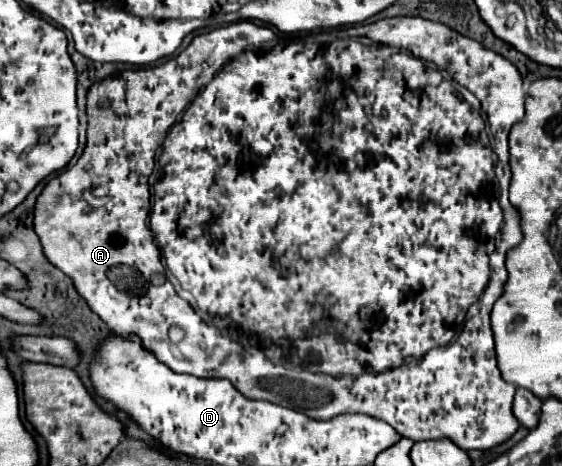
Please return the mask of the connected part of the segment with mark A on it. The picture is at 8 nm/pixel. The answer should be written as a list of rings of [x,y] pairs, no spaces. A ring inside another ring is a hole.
[[[396,16],[396,18],[378,20],[378,22],[372,22],[372,24],[352,26],[352,28],[350,28],[350,34],[352,34],[352,36],[366,36],[366,38],[378,42],[378,44],[362,44],[362,42],[356,42],[354,38],[346,38],[346,40],[338,40],[338,38],[336,38],[336,40],[332,40],[330,44],[318,44],[318,42],[308,42],[308,40],[296,40],[296,42],[288,42],[288,44],[276,44],[276,46],[270,48],[270,52],[268,52],[268,48],[258,48],[258,50],[244,52],[246,46],[258,46],[262,42],[275,38],[275,34],[272,32],[272,28],[256,26],[254,22],[241,20],[234,22],[234,24],[228,24],[228,26],[218,27],[212,30],[212,32],[202,34],[202,36],[196,36],[184,52],[180,52],[178,56],[170,58],[170,60],[164,62],[164,64],[156,64],[156,66],[148,66],[148,68],[138,68],[138,70],[124,70],[124,72],[120,72],[120,74],[114,74],[112,78],[106,78],[106,80],[102,80],[102,82],[92,84],[92,88],[88,90],[88,100],[86,100],[86,116],[88,116],[88,142],[86,142],[86,148],[84,148],[82,156],[78,158],[78,162],[76,162],[74,166],[66,168],[62,174],[58,174],[56,178],[48,180],[48,184],[44,186],[44,190],[42,190],[42,194],[38,196],[36,206],[34,206],[34,230],[36,230],[38,238],[40,238],[44,256],[50,260],[50,264],[54,264],[58,270],[62,270],[66,276],[72,278],[72,282],[74,282],[74,286],[76,286],[76,292],[86,300],[86,304],[90,306],[90,310],[92,310],[94,314],[98,314],[98,316],[106,322],[106,326],[108,326],[112,332],[126,332],[126,336],[128,336],[128,334],[140,336],[142,344],[146,344],[146,348],[150,348],[152,352],[156,352],[158,360],[162,360],[162,362],[164,362],[168,368],[172,368],[174,372],[188,372],[188,374],[194,374],[194,376],[216,376],[216,378],[226,378],[226,380],[230,380],[230,382],[234,384],[234,388],[236,388],[238,392],[242,392],[246,398],[268,400],[268,402],[274,402],[274,404],[280,404],[280,406],[288,406],[288,408],[294,408],[294,410],[300,410],[300,412],[308,412],[308,416],[314,418],[314,420],[330,420],[330,418],[334,418],[334,416],[338,416],[338,414],[362,412],[362,414],[368,414],[368,416],[374,416],[374,418],[380,418],[380,420],[388,422],[400,436],[410,438],[410,440],[414,440],[414,442],[418,442],[418,440],[440,440],[440,438],[448,438],[448,440],[452,440],[452,442],[454,442],[458,448],[462,448],[462,450],[488,450],[488,448],[492,448],[492,446],[502,444],[504,440],[508,440],[508,438],[518,430],[518,426],[520,426],[518,420],[516,420],[516,416],[512,414],[512,400],[514,400],[514,390],[516,390],[516,386],[510,384],[510,382],[504,382],[502,376],[500,376],[500,370],[498,370],[498,366],[496,366],[494,340],[492,340],[494,336],[492,336],[492,330],[490,330],[490,308],[482,306],[482,296],[484,296],[486,286],[488,286],[488,280],[490,280],[490,254],[494,252],[494,240],[496,240],[496,234],[498,234],[500,224],[502,224],[502,220],[504,220],[502,210],[506,212],[506,220],[504,220],[504,226],[502,226],[502,240],[498,240],[498,246],[516,246],[516,242],[520,242],[520,224],[518,224],[518,212],[516,212],[516,208],[508,202],[508,184],[510,184],[508,152],[506,152],[506,164],[498,164],[498,180],[496,180],[494,164],[498,162],[498,156],[494,154],[494,150],[492,150],[492,146],[490,146],[490,140],[488,140],[488,136],[486,136],[484,120],[480,118],[480,112],[478,112],[476,108],[472,108],[472,106],[464,100],[464,96],[462,96],[458,84],[462,84],[464,88],[468,88],[468,90],[480,100],[482,110],[490,116],[490,126],[492,126],[494,140],[508,140],[510,128],[512,128],[516,122],[520,122],[520,120],[524,118],[522,76],[520,76],[520,72],[516,70],[516,66],[514,66],[512,62],[508,62],[508,60],[502,58],[500,54],[496,54],[496,52],[484,48],[480,42],[470,40],[470,38],[466,38],[466,36],[454,32],[452,28],[448,28],[448,26],[442,24],[442,22],[430,22],[430,20],[414,18],[414,16],[412,16],[412,18]],[[430,62],[434,62],[436,66],[440,66],[440,68],[446,70],[446,72],[438,70],[438,68],[436,68],[434,64],[430,64]],[[506,96],[510,96],[510,98],[520,98],[520,100],[518,100],[518,102],[516,102],[516,100],[514,100],[514,102],[512,102],[512,100],[508,102],[508,100],[504,100]],[[182,110],[184,110],[182,118],[174,124],[178,114],[180,114]],[[164,138],[166,138],[166,146],[164,146],[164,152],[162,152],[162,158],[164,158],[164,160],[160,158],[160,170],[157,171],[154,169],[153,173],[150,175],[152,168],[154,168],[154,154],[156,154],[156,148],[162,144]],[[148,176],[150,176],[149,181],[156,181],[156,184],[154,184],[154,197],[151,197],[151,202],[154,201],[152,214],[150,214],[150,186],[148,186]],[[86,186],[98,186],[98,190],[102,190],[104,194],[112,194],[112,200],[110,200],[104,208],[92,210],[92,208],[86,206],[86,202],[82,200],[82,190],[84,190]],[[148,214],[150,214],[150,218],[152,218],[152,232],[154,232],[154,238],[160,242],[160,252],[162,252],[162,256],[164,256],[164,262],[166,262],[168,270],[180,280],[180,286],[182,286],[184,290],[188,290],[188,292],[196,298],[198,308],[206,314],[206,318],[208,318],[208,322],[210,322],[212,326],[216,326],[216,328],[230,328],[230,326],[234,326],[236,340],[232,340],[230,336],[224,336],[220,330],[214,330],[212,326],[208,326],[208,324],[190,308],[190,304],[178,296],[178,292],[174,290],[174,286],[172,286],[168,280],[164,280],[164,284],[154,284],[154,282],[152,282],[154,276],[164,274],[164,266],[162,266],[162,262],[160,262],[162,256],[160,256],[160,252],[158,252],[158,246],[156,246],[156,242],[154,242],[154,238],[152,238],[152,232],[150,232],[150,228],[148,228]],[[170,326],[180,326],[182,338],[176,340],[176,338],[166,336],[166,332],[170,332]]]

